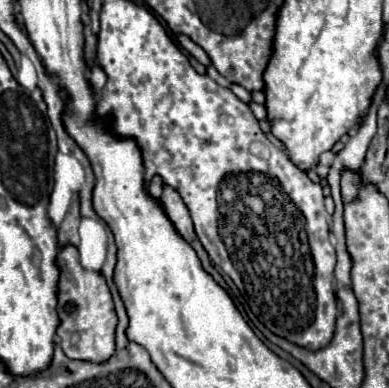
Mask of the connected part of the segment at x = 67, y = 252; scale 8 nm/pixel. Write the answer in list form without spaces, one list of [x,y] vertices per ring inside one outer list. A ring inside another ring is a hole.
[[[65,246],[57,256],[59,266],[59,304],[57,312],[61,318],[61,326],[57,334],[61,338],[61,348],[65,356],[71,360],[89,360],[93,364],[105,364],[115,354],[115,330],[117,330],[117,314],[113,308],[111,292],[105,278],[97,272],[85,270],[79,264],[79,252],[75,246]],[[77,332],[77,344],[71,344],[71,334]]]

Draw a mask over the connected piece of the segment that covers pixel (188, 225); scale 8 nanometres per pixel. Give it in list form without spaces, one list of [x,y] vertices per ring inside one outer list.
[[[165,186],[165,188],[163,188],[161,206],[163,206],[167,218],[171,220],[171,224],[175,226],[177,234],[179,234],[185,242],[189,242],[191,248],[197,252],[197,258],[201,260],[203,268],[205,268],[205,270],[213,270],[213,266],[211,266],[211,262],[209,262],[209,258],[207,258],[203,246],[199,244],[199,240],[197,240],[197,236],[195,236],[193,222],[191,222],[191,218],[189,218],[189,210],[187,210],[187,206],[183,204],[181,196],[179,196],[171,186]]]

